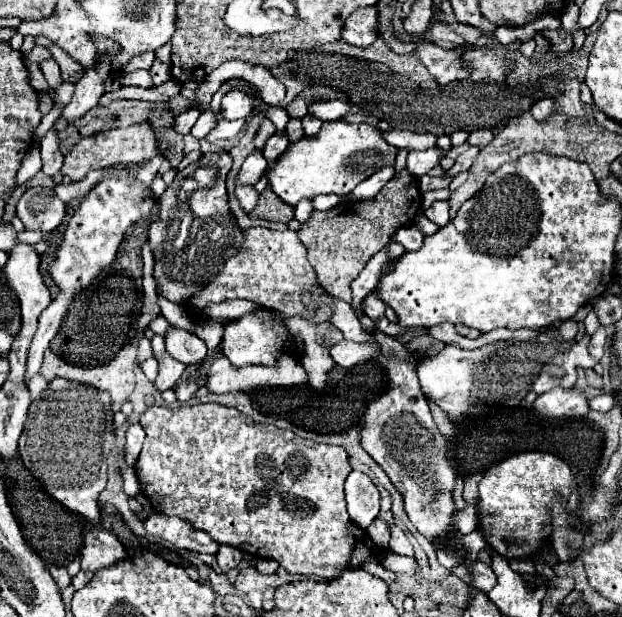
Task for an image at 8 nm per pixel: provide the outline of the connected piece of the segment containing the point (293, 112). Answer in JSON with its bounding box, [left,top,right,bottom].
[285,99,311,119]

